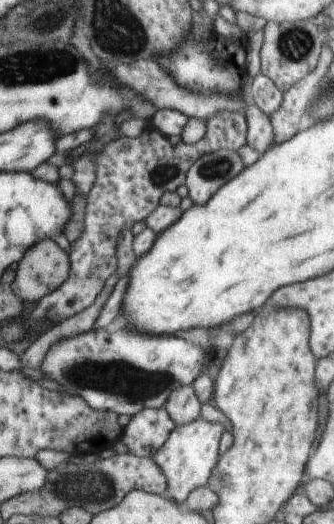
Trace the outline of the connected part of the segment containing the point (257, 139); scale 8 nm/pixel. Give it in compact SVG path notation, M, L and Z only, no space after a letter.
M248 103L243 112L246 115L248 130L246 144L261 155L274 144L274 131L270 117L253 103Z

